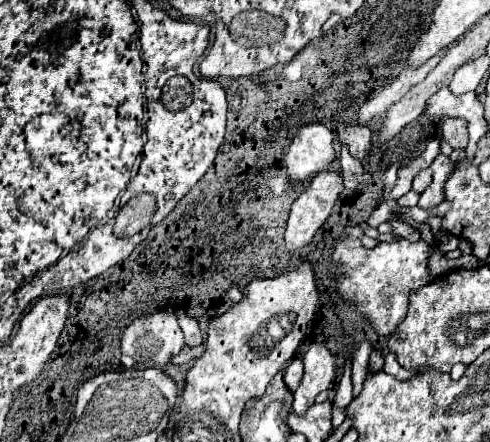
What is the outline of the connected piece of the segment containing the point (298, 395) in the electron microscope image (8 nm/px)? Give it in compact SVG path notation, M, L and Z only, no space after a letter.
M312 344L302 360L304 360L304 378L298 390L294 392L294 412L298 416L304 416L304 412L314 404L314 398L322 390L330 388L336 374L334 358L324 344Z

